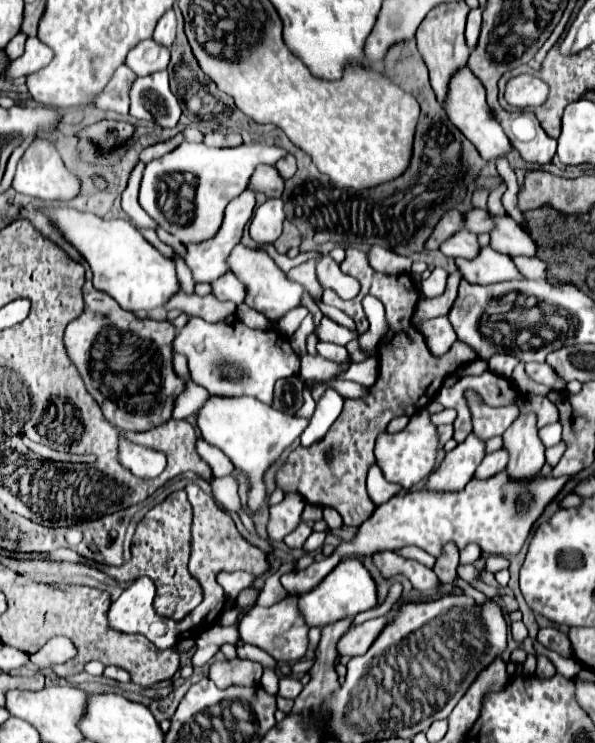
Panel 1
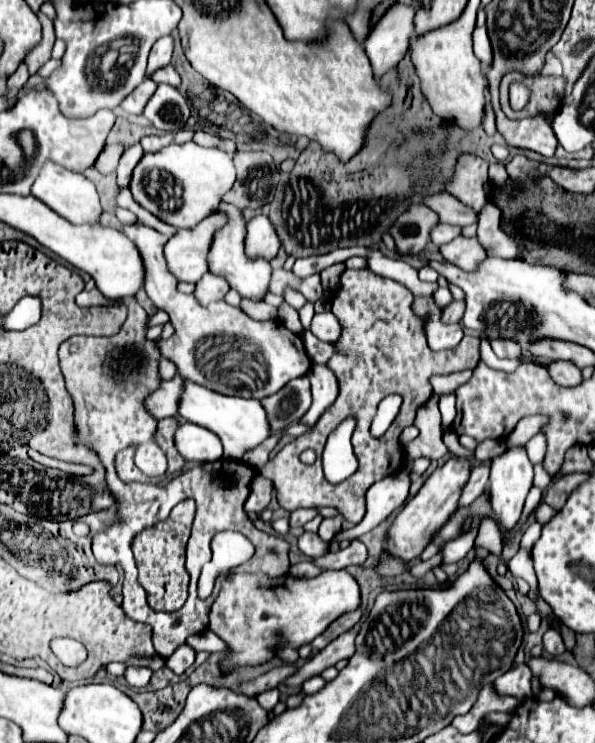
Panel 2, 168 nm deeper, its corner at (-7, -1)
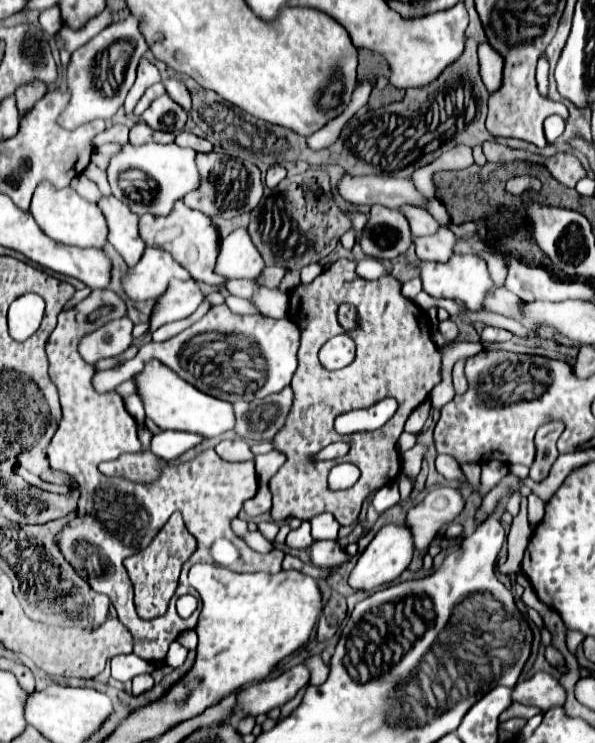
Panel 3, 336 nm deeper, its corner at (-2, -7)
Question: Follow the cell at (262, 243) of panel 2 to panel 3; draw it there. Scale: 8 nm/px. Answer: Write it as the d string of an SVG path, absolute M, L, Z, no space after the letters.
M246 227L232 231L220 241L214 271L224 279L254 279L264 269L264 261L248 237Z

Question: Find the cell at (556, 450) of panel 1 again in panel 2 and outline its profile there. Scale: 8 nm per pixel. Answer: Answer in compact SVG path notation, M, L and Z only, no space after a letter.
M538 463L534 466L534 479L533 486L541 489L547 488L548 484L552 481L552 477L543 468L542 463Z

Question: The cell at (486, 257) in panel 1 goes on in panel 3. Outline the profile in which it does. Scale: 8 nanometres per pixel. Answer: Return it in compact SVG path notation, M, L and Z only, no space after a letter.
M440 227L434 235L412 239L418 259L426 259L426 261L448 261L448 255L452 255L454 241L456 241L454 233L446 227Z

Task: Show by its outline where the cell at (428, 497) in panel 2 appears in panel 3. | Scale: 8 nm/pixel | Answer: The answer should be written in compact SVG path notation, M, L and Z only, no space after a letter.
M400 523L386 525L378 531L378 535L372 539L372 543L366 547L366 551L358 557L358 563L348 577L348 585L358 591L374 591L380 585L392 583L408 567L408 563L412 561L412 553L414 553L412 531Z

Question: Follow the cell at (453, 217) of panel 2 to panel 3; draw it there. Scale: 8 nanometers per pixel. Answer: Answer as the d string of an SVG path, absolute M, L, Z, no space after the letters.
M344 173L336 187L338 195L354 205L384 205L398 209L400 205L422 205L426 197L412 185L410 179L376 177L376 175L350 175Z

